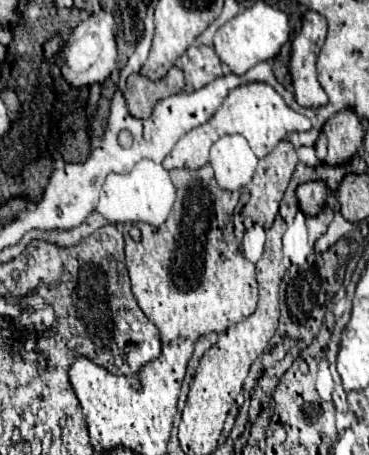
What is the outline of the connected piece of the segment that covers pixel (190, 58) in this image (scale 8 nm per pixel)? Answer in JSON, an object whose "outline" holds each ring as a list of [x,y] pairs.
{"outline":[[[189,46],[185,54],[179,58],[177,66],[185,72],[187,92],[199,90],[205,84],[213,82],[215,78],[223,76],[221,62],[211,46]]]}

